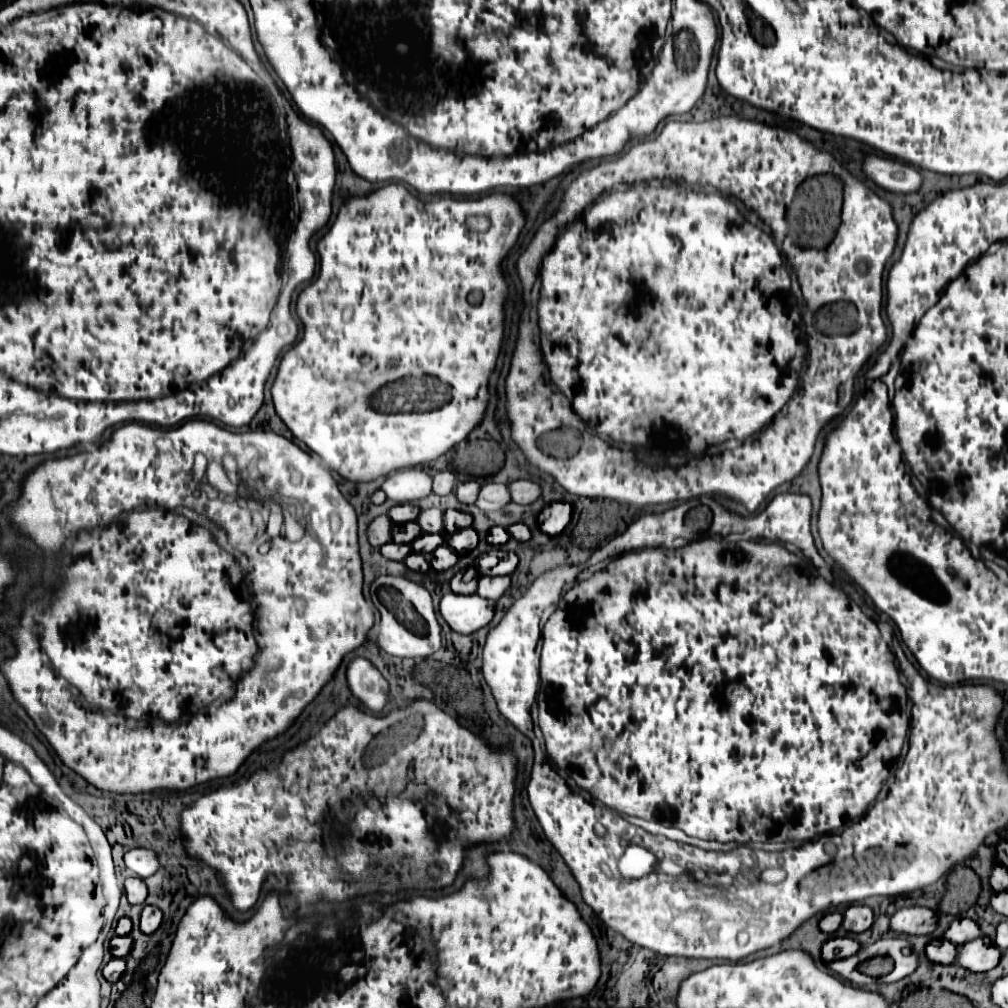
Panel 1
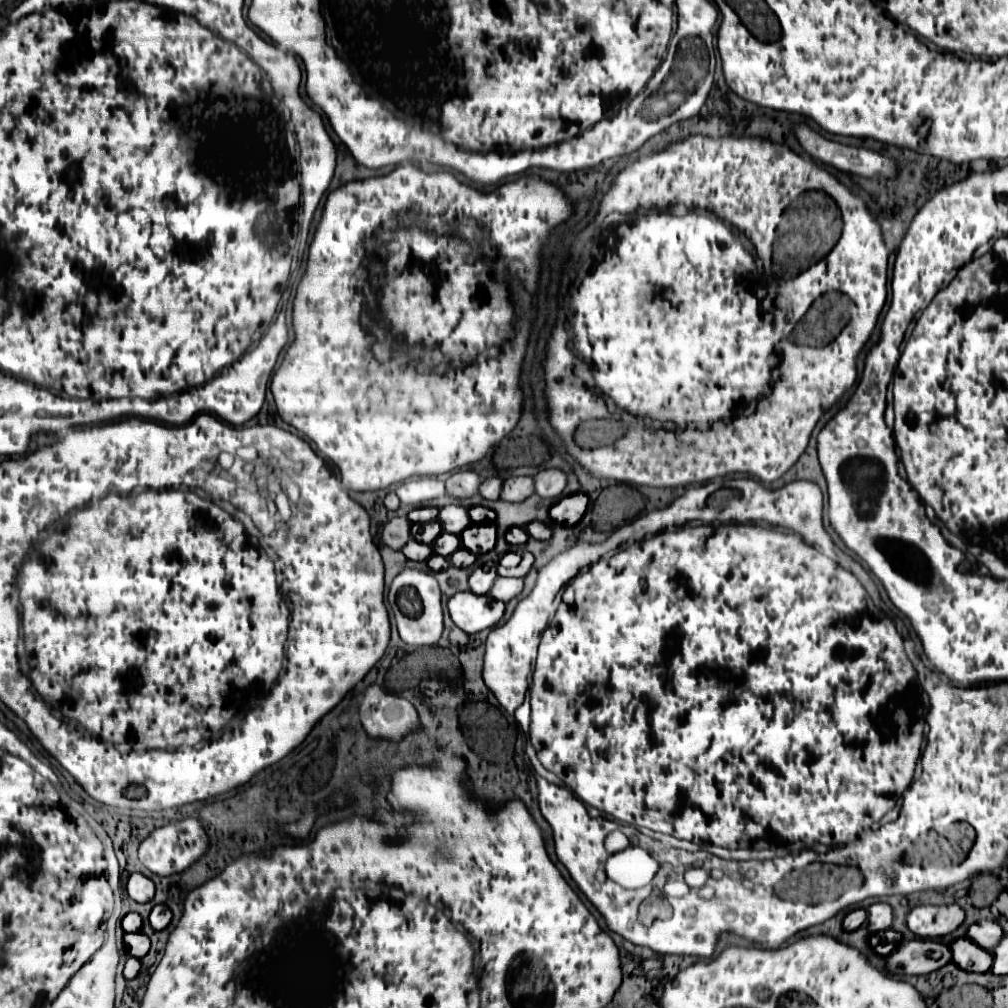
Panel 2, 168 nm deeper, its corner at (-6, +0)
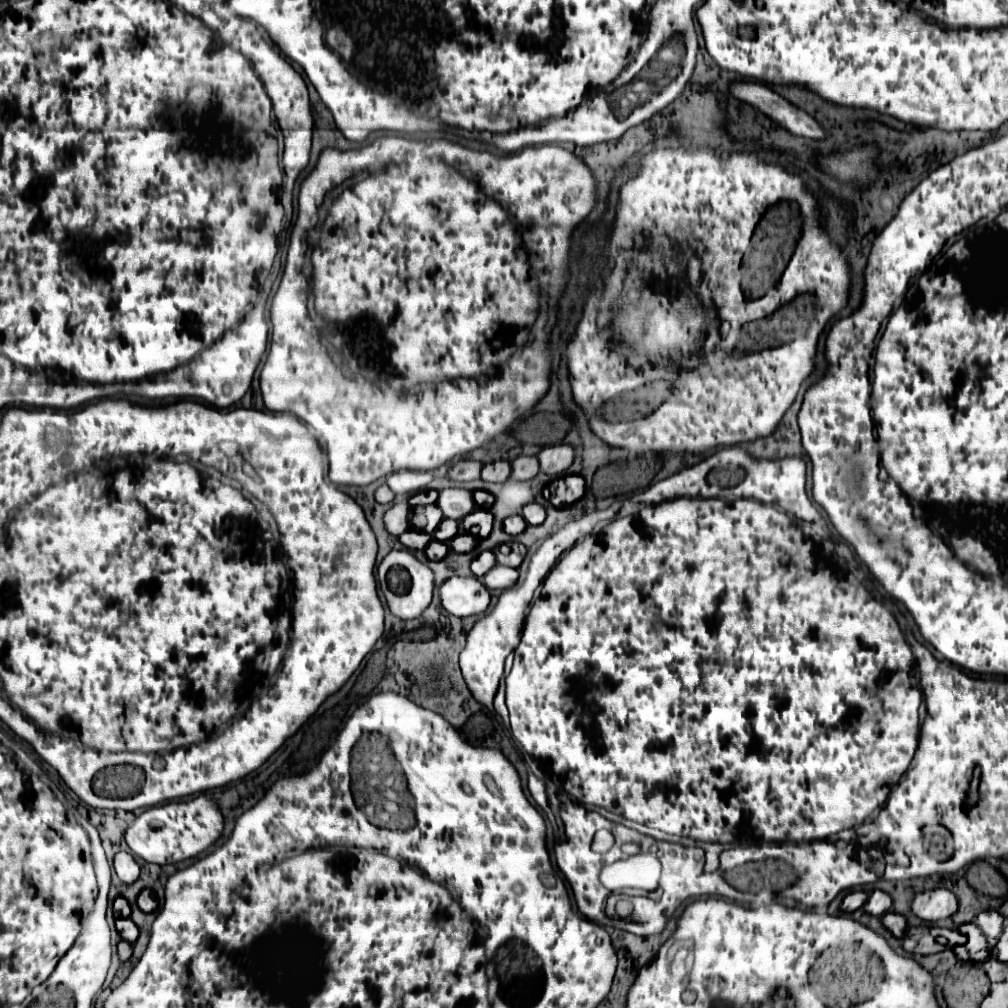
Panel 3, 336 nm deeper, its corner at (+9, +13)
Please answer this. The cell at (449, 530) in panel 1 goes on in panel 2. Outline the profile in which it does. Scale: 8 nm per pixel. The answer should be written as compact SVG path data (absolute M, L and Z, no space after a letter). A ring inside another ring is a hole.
M471 507L469 517L473 523L493 523L495 521L495 513L487 507Z

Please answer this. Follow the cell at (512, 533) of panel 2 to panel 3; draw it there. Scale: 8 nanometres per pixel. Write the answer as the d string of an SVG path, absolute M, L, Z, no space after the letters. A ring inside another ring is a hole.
M510 516L508 520L504 520L504 532L516 536L516 534L522 534L526 530L526 520L522 516Z

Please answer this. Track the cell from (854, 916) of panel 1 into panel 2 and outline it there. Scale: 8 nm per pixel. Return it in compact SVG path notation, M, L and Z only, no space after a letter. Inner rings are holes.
M875 903L871 907L867 907L867 929L871 933L889 929L893 921L893 911L887 903Z

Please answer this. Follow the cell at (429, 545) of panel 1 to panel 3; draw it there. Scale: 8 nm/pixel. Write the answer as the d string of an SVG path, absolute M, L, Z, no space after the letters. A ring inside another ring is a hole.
M444 518L444 520L438 524L438 528L436 528L436 532L434 532L432 536L434 536L436 540L440 540L440 542L448 542L448 540L452 540L452 536L456 536L458 532L460 532L460 522Z

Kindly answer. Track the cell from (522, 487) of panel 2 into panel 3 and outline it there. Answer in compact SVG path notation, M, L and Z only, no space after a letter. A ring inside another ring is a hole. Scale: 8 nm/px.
M518 456L512 460L512 478L514 480L530 480L540 472L540 462L536 456Z

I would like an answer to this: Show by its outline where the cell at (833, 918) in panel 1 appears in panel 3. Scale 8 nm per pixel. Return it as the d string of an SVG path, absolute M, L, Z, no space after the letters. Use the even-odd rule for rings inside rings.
M850 892L850 894L842 900L842 912L854 912L854 910L862 908L866 900L868 900L868 894L866 894L866 892Z

